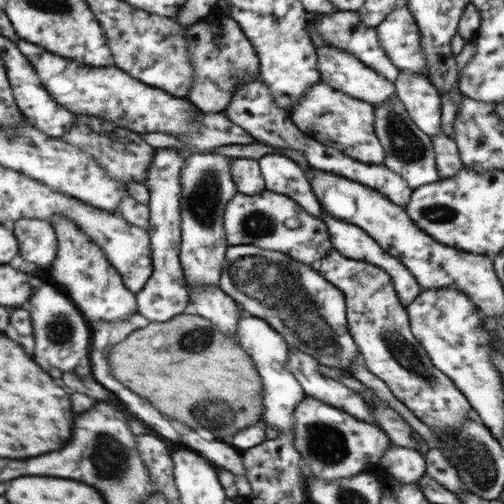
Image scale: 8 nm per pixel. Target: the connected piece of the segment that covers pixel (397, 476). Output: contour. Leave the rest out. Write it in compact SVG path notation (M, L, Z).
M399 445L389 446L382 458L382 468L396 482L417 484L417 478L421 478L425 474L423 472L425 462L423 462L421 454L417 454L415 450L405 449Z

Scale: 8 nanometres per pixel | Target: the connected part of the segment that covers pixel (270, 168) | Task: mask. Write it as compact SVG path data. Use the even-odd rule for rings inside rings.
M269 153L258 159L265 189L287 196L311 216L321 219L321 208L301 168L289 157Z

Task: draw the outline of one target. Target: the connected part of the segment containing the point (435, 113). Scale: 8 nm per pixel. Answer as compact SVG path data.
M398 70L394 90L419 129L430 136L441 132L439 92L427 77Z

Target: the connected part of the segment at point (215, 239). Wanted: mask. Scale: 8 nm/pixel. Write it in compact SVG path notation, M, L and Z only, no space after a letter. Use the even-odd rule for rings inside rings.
M189 154L184 158L181 172L181 247L178 258L191 286L218 286L225 263L226 244L223 211L237 189L230 178L233 158L218 154Z

